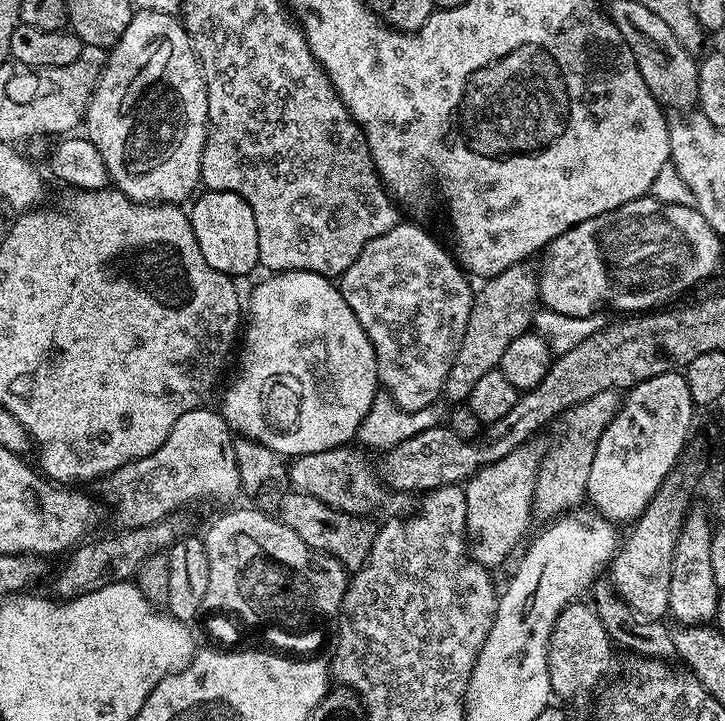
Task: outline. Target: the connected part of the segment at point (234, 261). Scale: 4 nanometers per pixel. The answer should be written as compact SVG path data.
M204 190L200 193L200 197L197 195L191 201L190 219L194 238L198 240L198 250L202 250L202 258L206 258L206 262L214 270L233 278L241 278L247 272L257 271L260 259L254 210L250 210L246 201L233 192Z

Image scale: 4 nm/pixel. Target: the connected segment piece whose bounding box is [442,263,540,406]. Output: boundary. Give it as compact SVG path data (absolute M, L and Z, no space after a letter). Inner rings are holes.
M527 263L510 266L510 270L502 270L502 274L487 277L481 283L484 285L475 289L470 318L466 322L466 334L462 334L458 354L450 366L450 374L446 374L442 393L443 399L448 399L452 406L467 401L478 378L499 369L502 354L506 354L510 342L533 327L538 311L540 285L537 273L533 269L531 272L528 267Z

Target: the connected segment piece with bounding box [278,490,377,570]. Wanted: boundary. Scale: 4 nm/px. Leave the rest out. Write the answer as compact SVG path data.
M295 490L285 491L278 502L290 502L292 508L286 508L286 512L292 518L300 518L304 522L304 526L300 526L298 538L302 538L306 546L310 546L316 552L325 552L327 556L333 556L343 568L349 570L359 570L367 564L377 529L377 525L371 519L340 512L318 502L318 498L310 494L302 494Z

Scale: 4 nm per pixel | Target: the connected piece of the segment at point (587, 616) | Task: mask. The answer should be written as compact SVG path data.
M591 603L568 604L558 614L558 622L552 631L548 647L550 666L550 686L557 701L580 700L587 692L596 688L596 683L612 668L612 648L614 641L608 636L602 618L598 618Z

